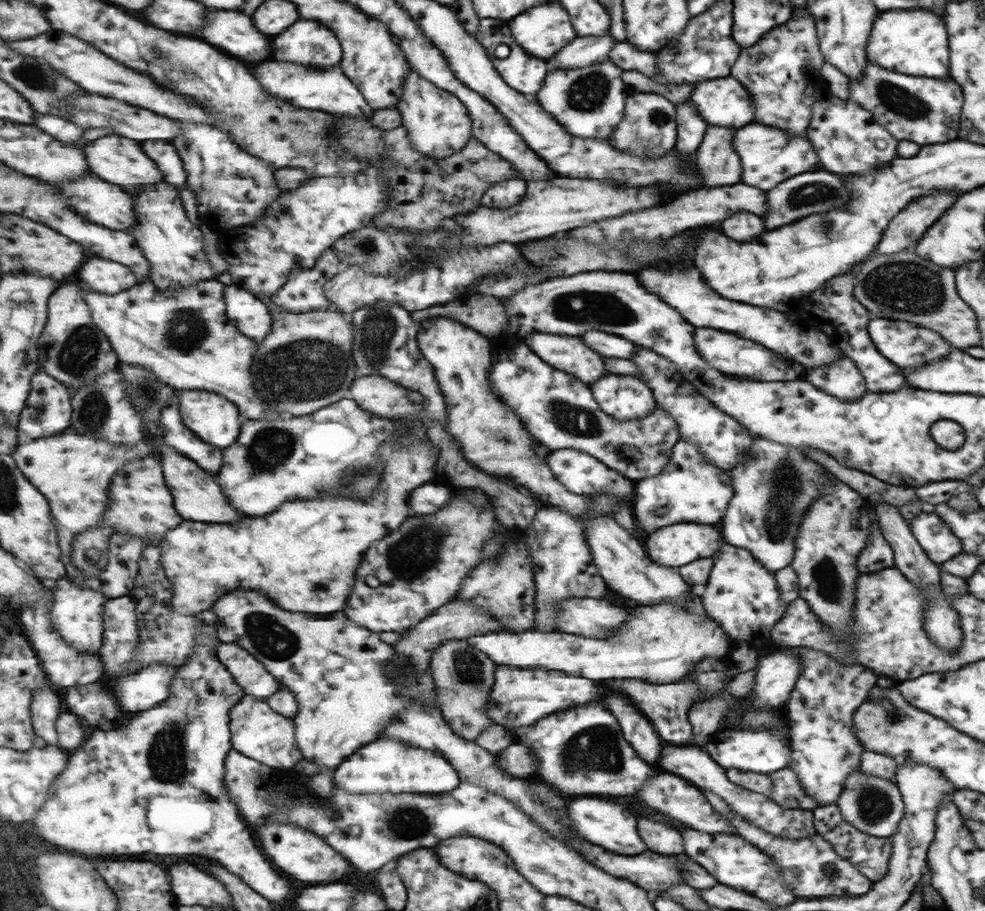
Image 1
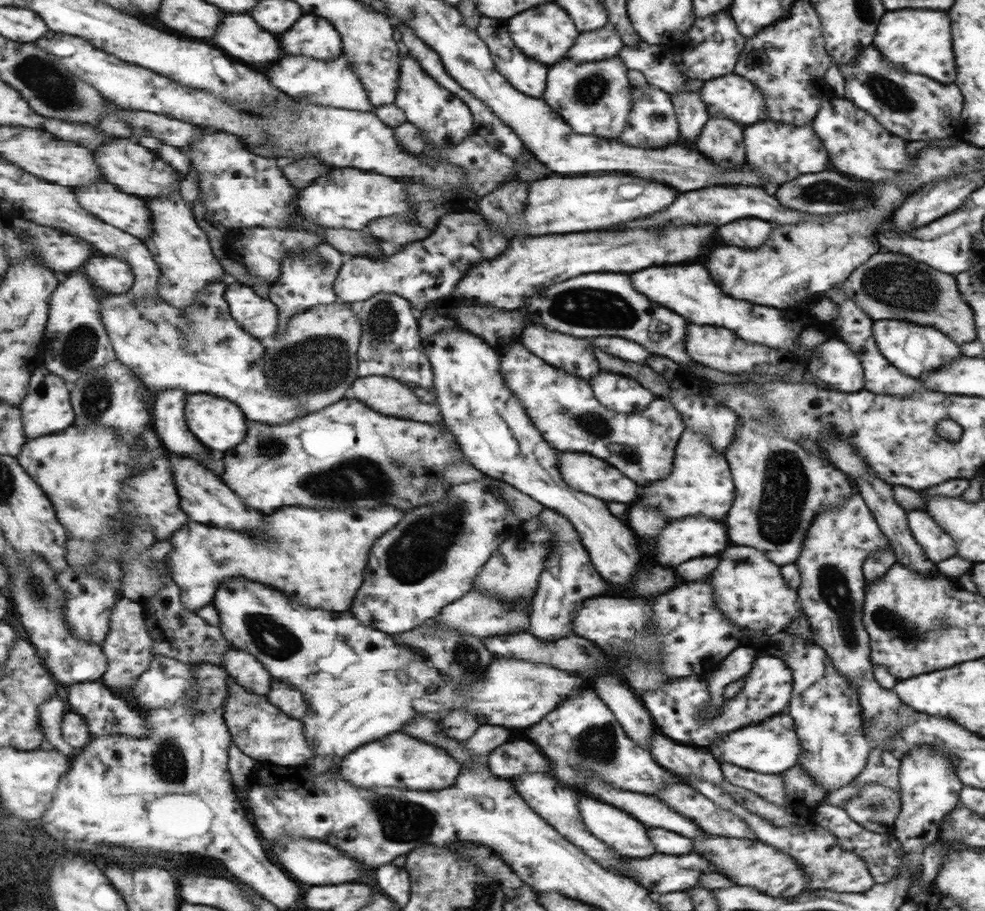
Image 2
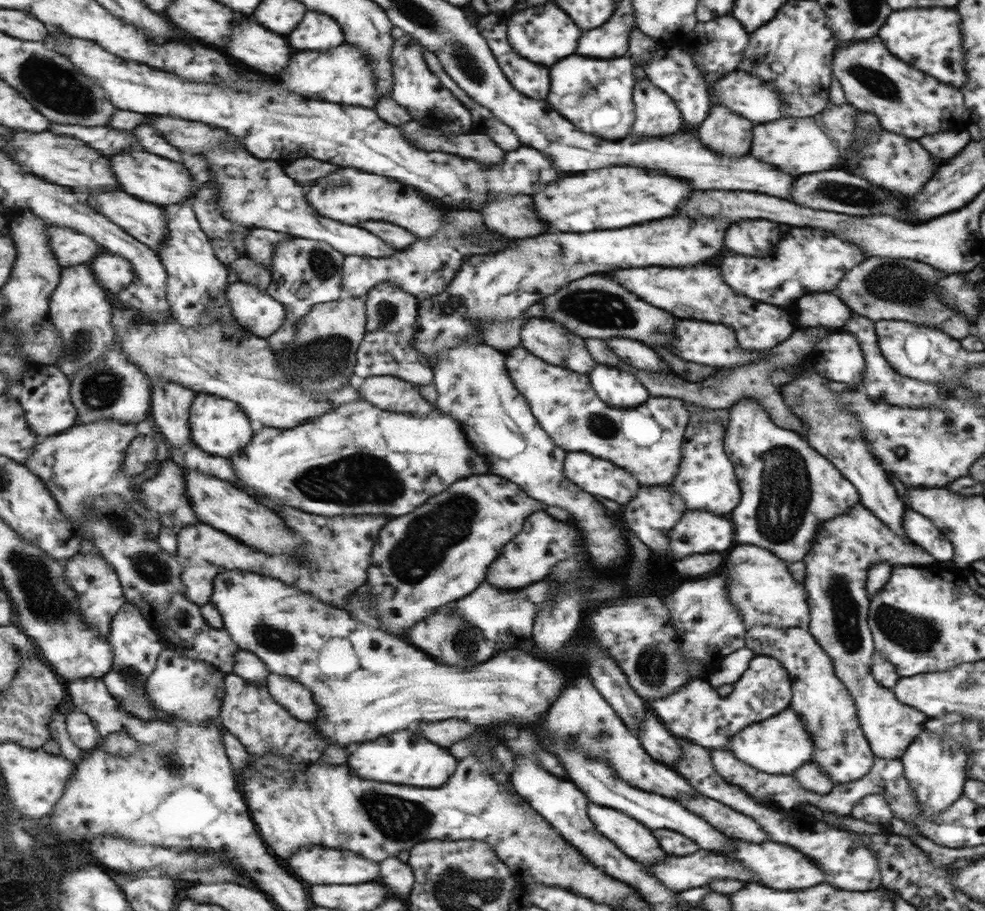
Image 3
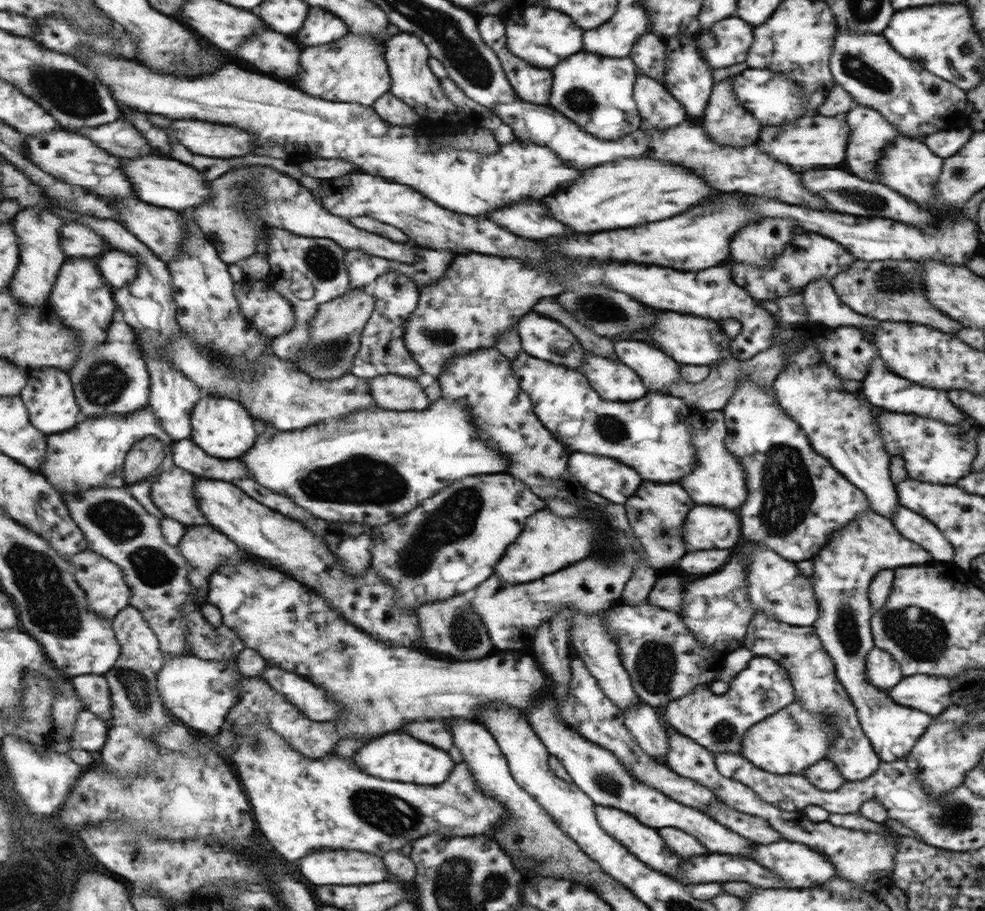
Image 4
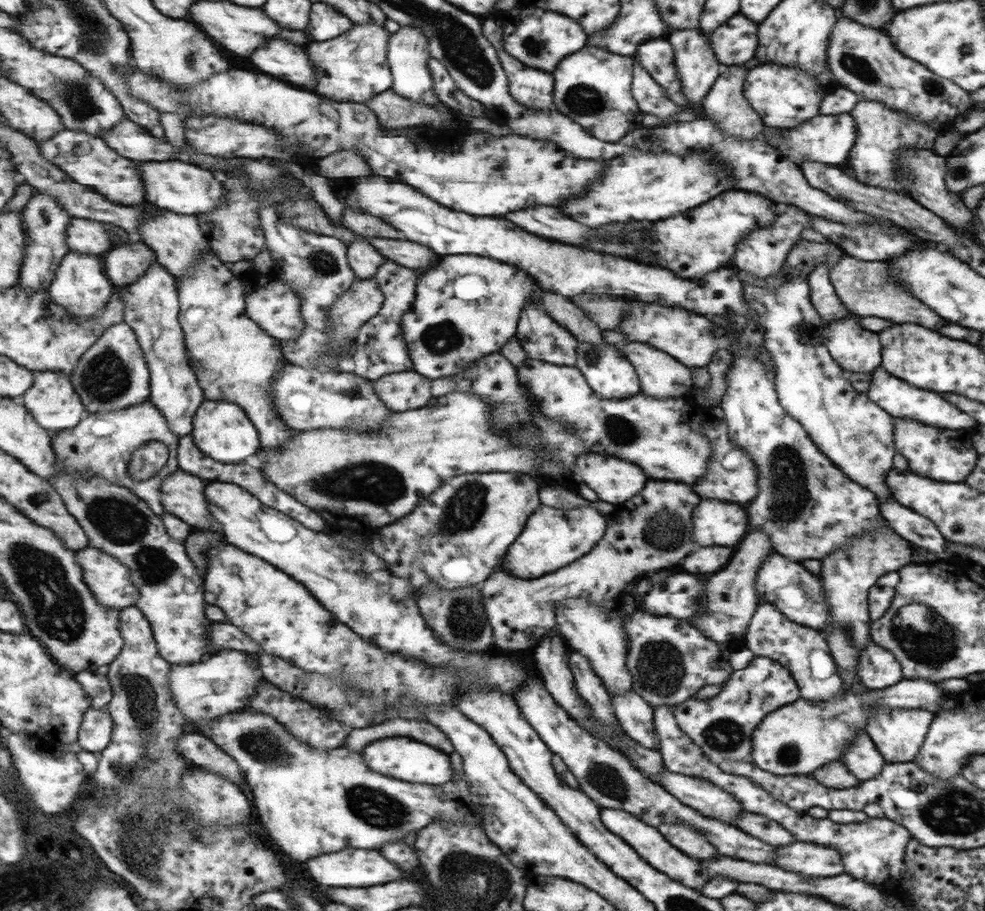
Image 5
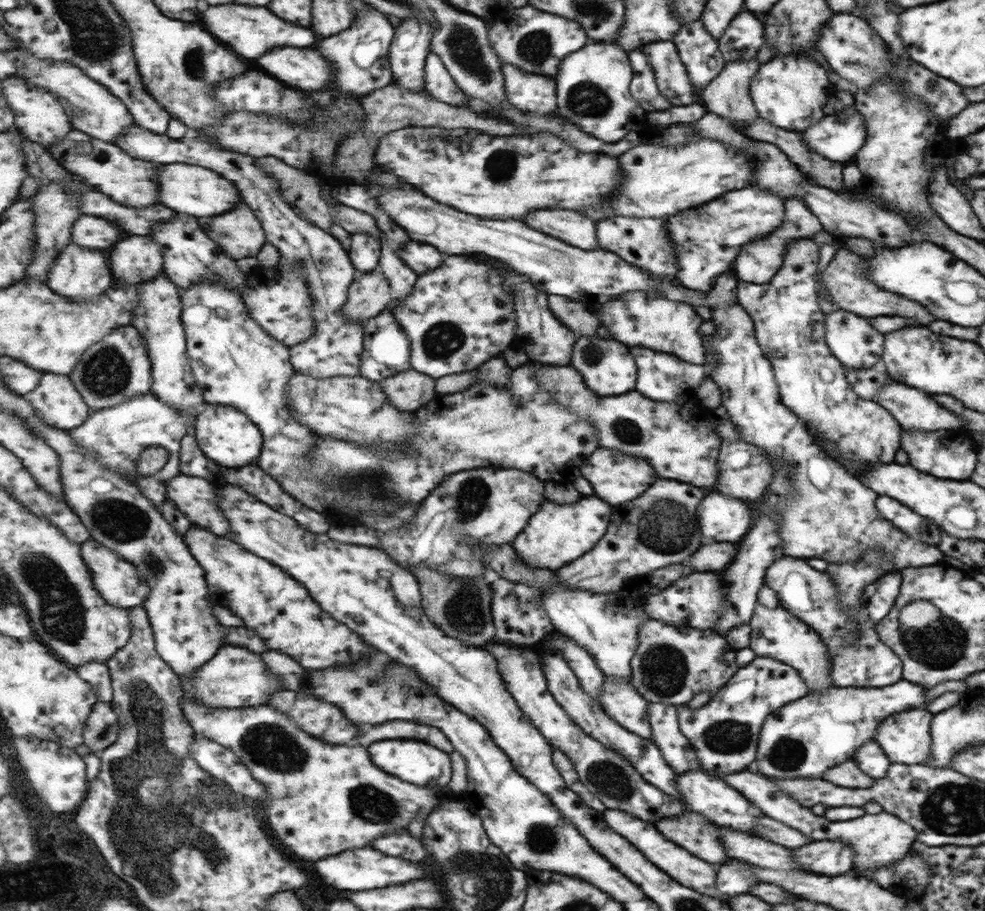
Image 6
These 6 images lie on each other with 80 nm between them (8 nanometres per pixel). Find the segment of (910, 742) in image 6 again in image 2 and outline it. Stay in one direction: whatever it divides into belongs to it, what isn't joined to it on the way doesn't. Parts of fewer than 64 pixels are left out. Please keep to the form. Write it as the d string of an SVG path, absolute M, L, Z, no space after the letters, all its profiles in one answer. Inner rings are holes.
M857 492L839 504L823 509L811 519L802 542L802 550L794 564L800 576L796 588L798 600L810 622L814 643L827 652L834 667L859 692L863 732L871 748L890 752L888 742L899 727L914 719L916 711L902 704L896 693L884 689L874 679L869 634L862 624L866 584L862 572L863 562L871 553L883 549L889 549L894 554L886 536L879 530L874 516Z

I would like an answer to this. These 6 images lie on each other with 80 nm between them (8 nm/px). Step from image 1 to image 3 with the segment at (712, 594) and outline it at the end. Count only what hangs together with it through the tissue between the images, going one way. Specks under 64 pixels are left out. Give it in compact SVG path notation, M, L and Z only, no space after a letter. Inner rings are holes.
M733 544L729 550L727 550L727 556L725 556L725 562L721 568L725 568L725 570L718 570L719 573L721 571L727 571L729 576L729 599L733 601L734 608L738 609L738 612L741 612L742 620L745 625L745 629L749 630L751 627L757 626L758 624L769 624L769 625L777 625L779 628L793 628L793 627L805 627L810 622L810 613L809 613L809 605L807 605L807 593L805 592L805 585L802 584L802 581L795 580L791 572L789 571L788 564L779 560L774 553L769 552L767 549L759 548L755 545L749 544Z

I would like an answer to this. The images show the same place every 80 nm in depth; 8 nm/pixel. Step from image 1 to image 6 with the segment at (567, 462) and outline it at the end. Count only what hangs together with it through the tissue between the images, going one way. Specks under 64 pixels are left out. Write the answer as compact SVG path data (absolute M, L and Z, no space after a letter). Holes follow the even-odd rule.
M597 448L589 456L591 458L581 464L581 468L579 468L581 474L578 473L578 475L589 482L593 488L594 496L606 501L607 504L618 505L637 498L643 490L647 490L649 484L659 478L650 464L643 460L637 460L633 456L621 454L612 448Z

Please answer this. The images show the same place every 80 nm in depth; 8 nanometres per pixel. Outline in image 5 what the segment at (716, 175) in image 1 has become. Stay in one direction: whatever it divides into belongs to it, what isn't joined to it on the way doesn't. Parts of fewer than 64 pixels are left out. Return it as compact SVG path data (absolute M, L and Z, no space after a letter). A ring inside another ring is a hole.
M731 65L722 68L721 73L707 91L700 104L704 117L708 117L718 126L722 134L732 136L737 140L751 140L757 138L765 127L762 117L750 107L749 101L743 93L746 76L749 69L740 65Z

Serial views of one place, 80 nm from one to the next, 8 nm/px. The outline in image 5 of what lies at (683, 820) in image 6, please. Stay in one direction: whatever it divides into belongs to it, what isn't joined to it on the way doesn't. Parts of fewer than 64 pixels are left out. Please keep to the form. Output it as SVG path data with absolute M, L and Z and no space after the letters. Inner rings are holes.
M659 824L657 826L659 832L663 832L662 836L667 838L671 844L675 844L675 848L679 848L679 852L686 853L687 856L695 859L711 860L715 858L717 850L713 850L711 844L707 844L707 840L703 838L705 834L693 832L687 826L677 826L677 824Z

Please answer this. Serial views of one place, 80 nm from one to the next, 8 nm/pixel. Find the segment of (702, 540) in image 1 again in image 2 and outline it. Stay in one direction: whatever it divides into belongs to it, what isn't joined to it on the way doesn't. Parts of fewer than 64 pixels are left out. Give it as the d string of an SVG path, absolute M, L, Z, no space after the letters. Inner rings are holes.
M687 518L687 520L675 520L667 524L663 532L653 542L653 556L661 566L677 566L681 562L687 562L689 558L699 558L699 556L711 556L727 546L727 531L723 524L711 522L705 518Z

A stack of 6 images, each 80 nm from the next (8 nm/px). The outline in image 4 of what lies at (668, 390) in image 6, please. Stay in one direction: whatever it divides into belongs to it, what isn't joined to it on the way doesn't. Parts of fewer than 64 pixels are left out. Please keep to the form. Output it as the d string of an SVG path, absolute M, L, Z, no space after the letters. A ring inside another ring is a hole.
M618 340L613 342L616 358L634 369L643 380L647 392L666 394L666 388L682 379L679 364L642 341Z

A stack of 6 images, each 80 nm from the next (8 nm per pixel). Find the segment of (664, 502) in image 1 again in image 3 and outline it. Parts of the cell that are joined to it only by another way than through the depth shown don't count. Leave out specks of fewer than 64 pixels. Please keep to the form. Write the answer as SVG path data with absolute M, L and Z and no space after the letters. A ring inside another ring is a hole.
M709 412L699 413L699 415L690 415L689 424L685 428L685 439L682 446L682 458L677 472L679 476L675 476L675 492L679 492L679 496L683 496L683 504L687 504L687 510L707 510L707 512L715 512L715 514L727 514L729 510L740 502L742 491L739 487L739 480L735 473L732 461L724 449L724 437L722 426L719 421L715 421L714 414Z

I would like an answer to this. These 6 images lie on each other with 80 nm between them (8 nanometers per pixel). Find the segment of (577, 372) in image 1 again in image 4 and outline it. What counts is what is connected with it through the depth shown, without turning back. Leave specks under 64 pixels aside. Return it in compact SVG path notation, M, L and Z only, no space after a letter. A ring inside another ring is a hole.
M530 311L515 325L521 351L567 368L579 370L583 366L583 349L577 337L561 323Z

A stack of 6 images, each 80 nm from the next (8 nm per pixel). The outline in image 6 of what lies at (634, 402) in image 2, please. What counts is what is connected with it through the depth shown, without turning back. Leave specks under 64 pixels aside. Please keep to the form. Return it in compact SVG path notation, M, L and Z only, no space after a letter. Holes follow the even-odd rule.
M580 333L576 336L572 358L569 364L582 376L584 383L598 396L625 395L635 390L637 383L637 365L634 363L633 354L627 346L614 339L600 338L597 334L590 336Z

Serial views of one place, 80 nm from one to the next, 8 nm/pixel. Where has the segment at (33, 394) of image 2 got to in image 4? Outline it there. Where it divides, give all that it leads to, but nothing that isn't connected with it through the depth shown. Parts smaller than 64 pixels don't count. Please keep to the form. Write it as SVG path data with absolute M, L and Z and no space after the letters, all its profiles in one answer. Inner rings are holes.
M43 367L27 370L27 386L19 394L31 414L31 423L45 434L57 434L75 428L82 421L81 407L75 400L72 378L68 371L59 368Z

